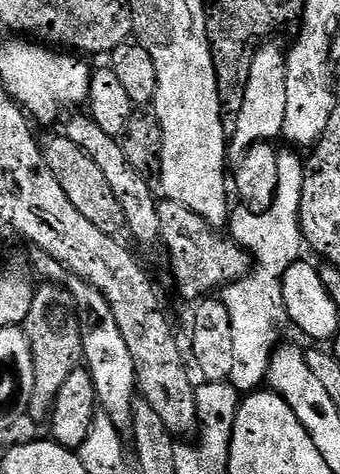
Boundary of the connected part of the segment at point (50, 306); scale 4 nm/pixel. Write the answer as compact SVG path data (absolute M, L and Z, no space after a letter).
M59 287L38 288L33 294L31 311L23 326L25 338L31 347L34 382L31 383L27 402L27 417L33 421L50 420L59 387L82 364L81 356L81 323L75 312L75 306L68 294Z

